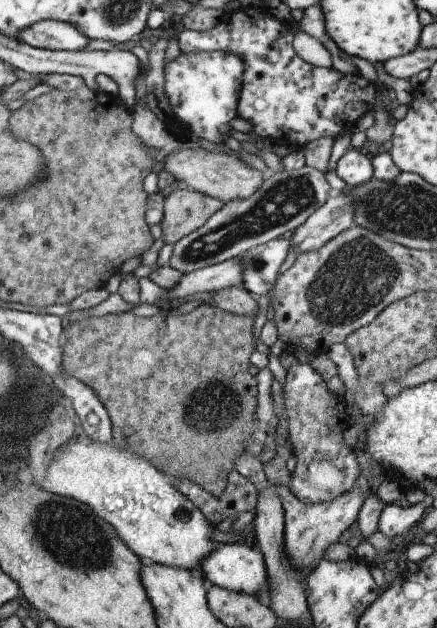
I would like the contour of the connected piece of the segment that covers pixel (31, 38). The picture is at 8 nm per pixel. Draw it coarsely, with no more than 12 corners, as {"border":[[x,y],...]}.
{"border":[[41,20],[19,30],[34,48],[82,50],[89,39],[70,23]]}

